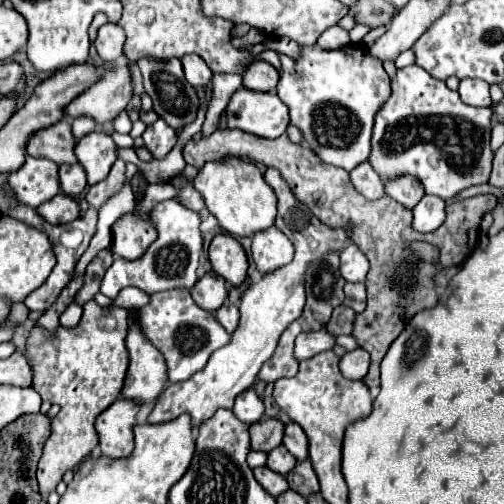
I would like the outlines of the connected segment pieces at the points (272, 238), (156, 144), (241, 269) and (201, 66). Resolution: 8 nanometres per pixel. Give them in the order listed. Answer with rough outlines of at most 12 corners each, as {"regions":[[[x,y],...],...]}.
{"regions":[[[277,227],[253,237],[251,257],[265,275],[293,259]],[[159,117],[143,133],[153,159],[163,159],[177,143]],[[215,235],[209,261],[233,287],[247,277],[247,255],[231,235]],[[185,55],[185,77],[193,87],[211,81],[213,73],[199,55]]]}

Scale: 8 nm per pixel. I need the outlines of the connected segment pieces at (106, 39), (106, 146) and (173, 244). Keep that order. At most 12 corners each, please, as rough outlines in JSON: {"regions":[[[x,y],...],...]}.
{"regions":[[[119,25],[99,27],[95,49],[105,63],[123,55]],[[85,135],[75,155],[89,187],[103,181],[117,159],[111,135]],[[161,201],[149,215],[157,239],[143,257],[117,257],[101,293],[147,295],[197,281],[201,217]]]}

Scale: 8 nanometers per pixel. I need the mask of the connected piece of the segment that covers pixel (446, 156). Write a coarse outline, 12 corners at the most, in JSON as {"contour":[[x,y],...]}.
{"contour":[[415,65],[375,117],[369,163],[443,201],[489,181],[491,109]]}

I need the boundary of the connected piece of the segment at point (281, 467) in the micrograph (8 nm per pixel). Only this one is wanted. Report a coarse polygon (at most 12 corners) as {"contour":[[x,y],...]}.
{"contour":[[283,447],[269,451],[267,467],[287,475],[297,459]]}

